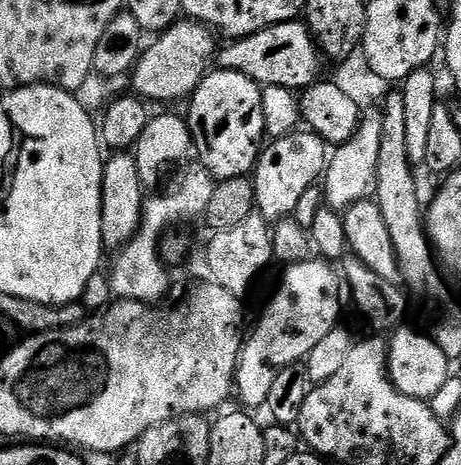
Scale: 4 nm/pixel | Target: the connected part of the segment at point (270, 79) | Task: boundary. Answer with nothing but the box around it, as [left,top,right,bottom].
[216,20,320,92]

